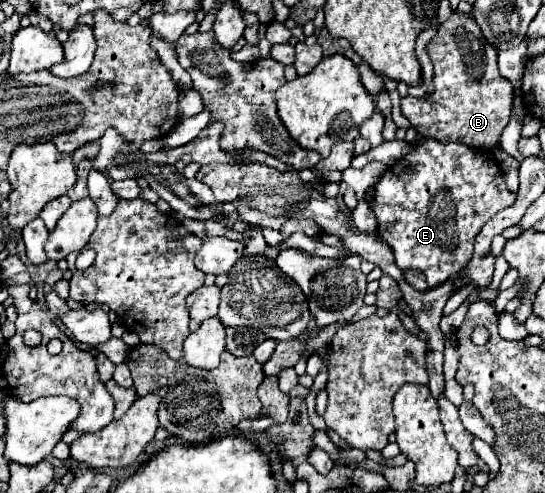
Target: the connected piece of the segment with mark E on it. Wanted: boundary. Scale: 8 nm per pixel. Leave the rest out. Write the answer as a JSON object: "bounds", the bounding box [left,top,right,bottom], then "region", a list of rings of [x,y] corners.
{"bounds":[371,136,515,288],"region":[[[421,136],[417,142],[419,146],[413,152],[409,152],[381,174],[379,182],[375,184],[371,210],[377,218],[377,234],[391,246],[397,266],[401,270],[419,270],[425,276],[427,286],[435,288],[451,274],[457,274],[467,266],[473,254],[475,236],[487,220],[515,202],[515,192],[507,188],[499,164],[495,158],[491,160],[487,152],[469,148],[465,144],[443,144],[439,140]]]}

